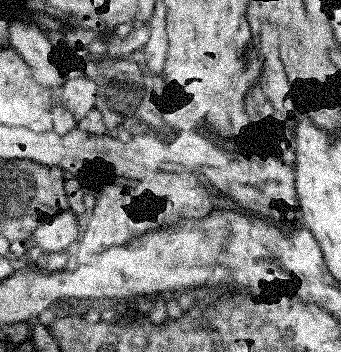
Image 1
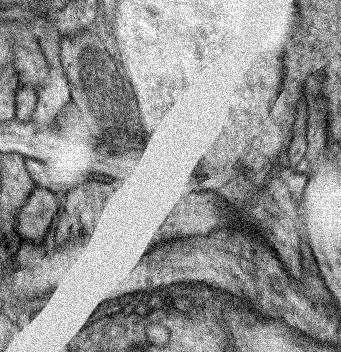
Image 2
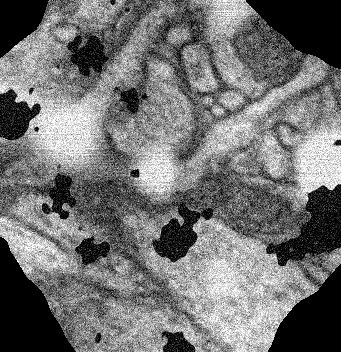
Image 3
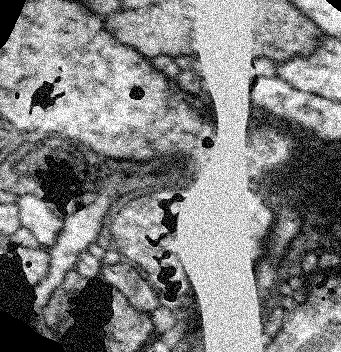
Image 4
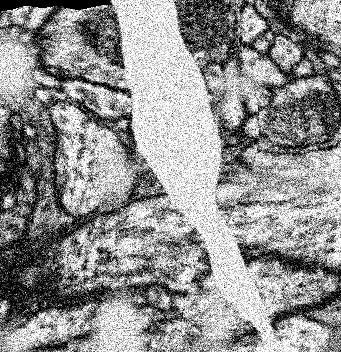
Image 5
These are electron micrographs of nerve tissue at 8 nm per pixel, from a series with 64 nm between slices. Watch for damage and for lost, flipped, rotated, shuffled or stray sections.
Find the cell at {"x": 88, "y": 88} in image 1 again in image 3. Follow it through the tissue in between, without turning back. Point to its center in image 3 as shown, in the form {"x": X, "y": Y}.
{"x": 273, "y": 159}

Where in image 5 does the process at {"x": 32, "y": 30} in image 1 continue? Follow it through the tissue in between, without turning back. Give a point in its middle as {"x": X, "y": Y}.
{"x": 284, "y": 51}

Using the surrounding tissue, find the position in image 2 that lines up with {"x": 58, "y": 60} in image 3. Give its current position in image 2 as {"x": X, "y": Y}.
{"x": 185, "y": 321}

